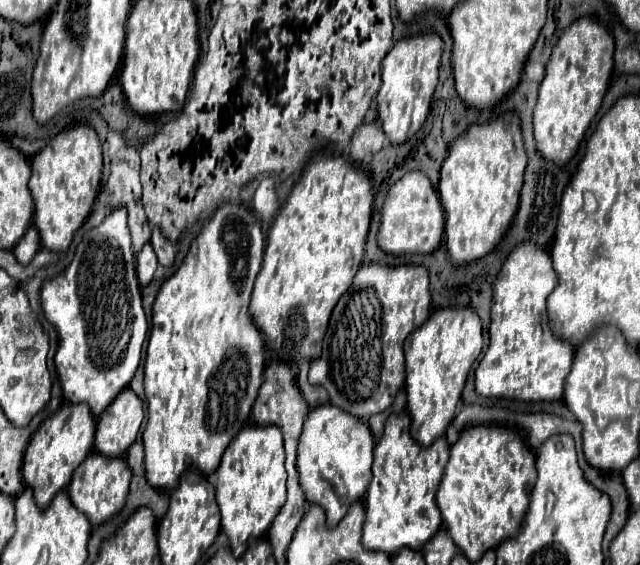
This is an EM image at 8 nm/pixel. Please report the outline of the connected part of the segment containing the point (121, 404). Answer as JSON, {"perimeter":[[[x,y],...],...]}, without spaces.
{"perimeter":[[[121,391],[99,417],[95,449],[99,455],[123,457],[133,445],[143,421],[143,401],[131,391]]]}

